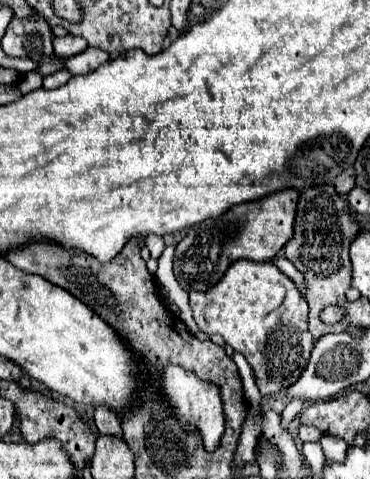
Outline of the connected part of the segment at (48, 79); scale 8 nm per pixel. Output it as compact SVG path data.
M61 70L61 72L55 72L55 74L51 74L51 76L45 76L43 88L47 88L47 90L51 90L51 88L59 88L59 86L63 86L67 80L69 80L69 72Z

